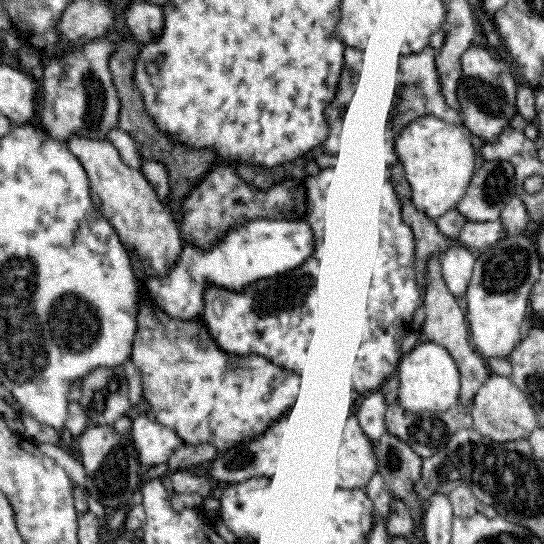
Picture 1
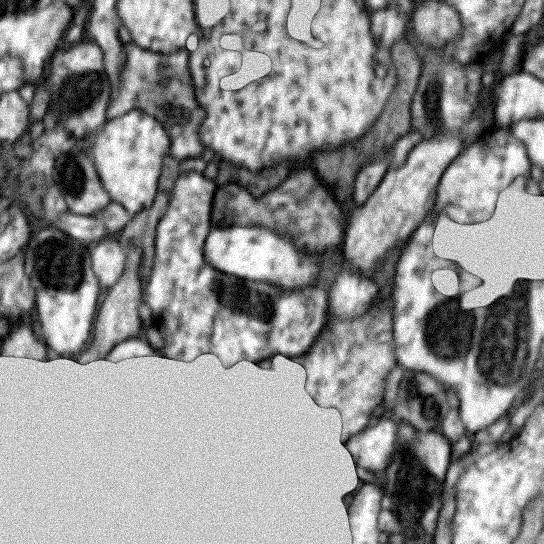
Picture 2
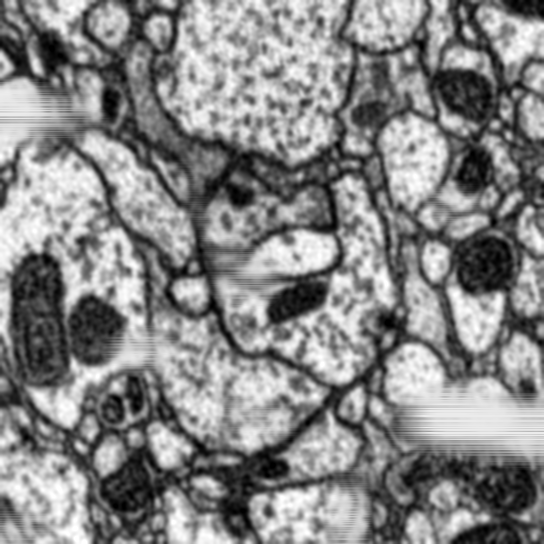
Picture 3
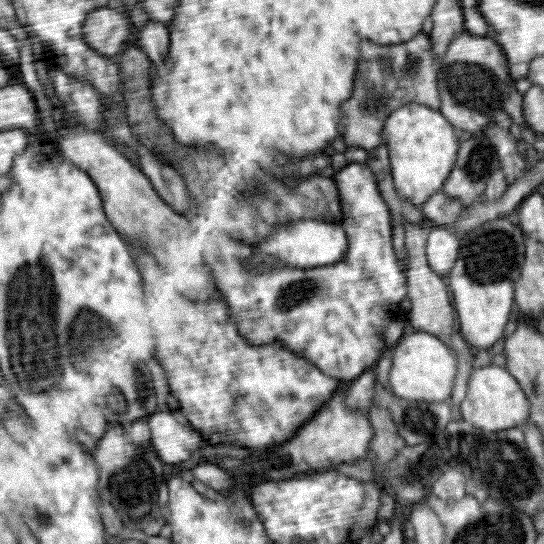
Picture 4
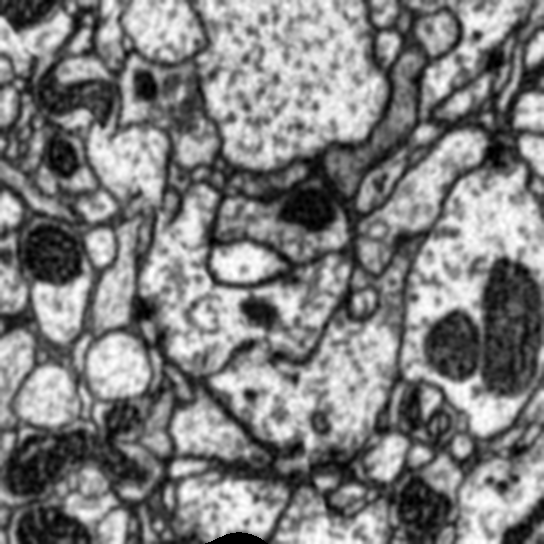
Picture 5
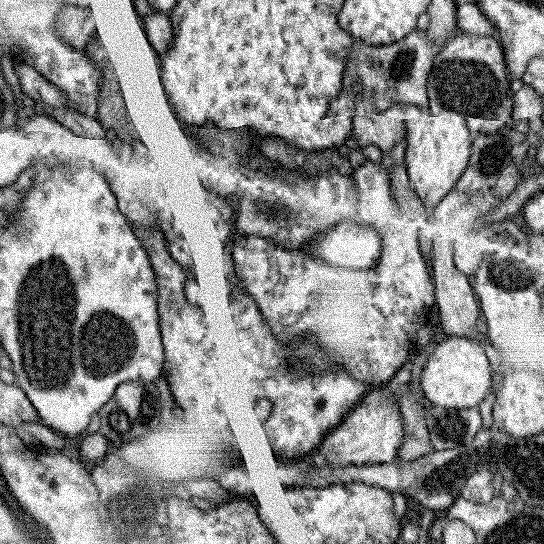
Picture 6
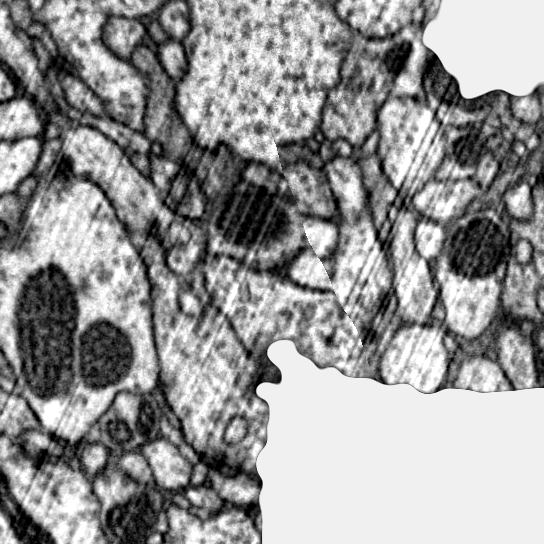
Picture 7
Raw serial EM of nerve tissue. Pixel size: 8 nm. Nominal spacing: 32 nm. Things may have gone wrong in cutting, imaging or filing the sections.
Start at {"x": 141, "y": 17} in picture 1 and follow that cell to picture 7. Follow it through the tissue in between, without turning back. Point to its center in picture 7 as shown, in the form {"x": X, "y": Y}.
{"x": 172, "y": 55}

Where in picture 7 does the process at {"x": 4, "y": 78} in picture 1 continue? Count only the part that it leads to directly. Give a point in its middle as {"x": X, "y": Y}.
{"x": 11, "y": 119}

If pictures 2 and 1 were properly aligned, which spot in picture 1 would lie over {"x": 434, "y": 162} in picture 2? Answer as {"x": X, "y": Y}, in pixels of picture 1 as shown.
{"x": 92, "y": 158}

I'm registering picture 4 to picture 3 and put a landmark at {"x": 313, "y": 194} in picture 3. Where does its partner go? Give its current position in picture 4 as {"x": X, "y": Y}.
{"x": 319, "y": 186}

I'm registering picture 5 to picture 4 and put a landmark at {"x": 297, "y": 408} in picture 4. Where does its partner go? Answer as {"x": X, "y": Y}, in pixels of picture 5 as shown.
{"x": 245, "y": 405}

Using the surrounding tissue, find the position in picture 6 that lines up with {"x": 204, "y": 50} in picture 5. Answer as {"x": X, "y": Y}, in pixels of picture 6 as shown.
{"x": 341, "y": 31}

